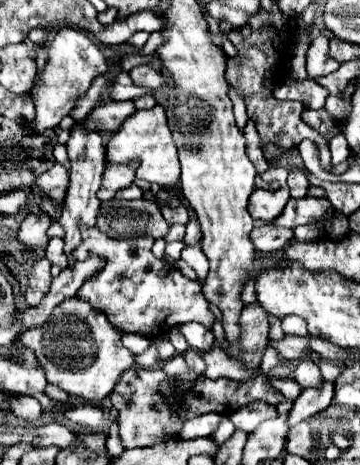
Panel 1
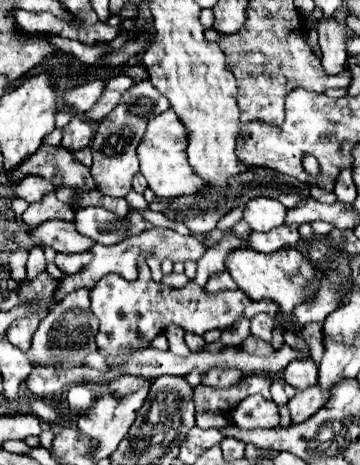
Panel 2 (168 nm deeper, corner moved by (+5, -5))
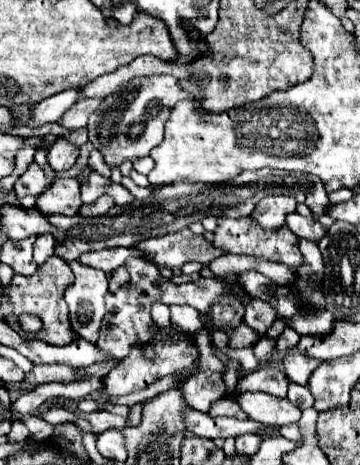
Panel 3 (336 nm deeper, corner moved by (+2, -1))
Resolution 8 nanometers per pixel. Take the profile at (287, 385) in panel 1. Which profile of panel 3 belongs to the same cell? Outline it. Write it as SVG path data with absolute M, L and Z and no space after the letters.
M295 382L289 384L289 394L287 394L287 398L289 398L297 408L309 408L309 406L313 406L309 388L307 388L307 386L301 386L301 384L295 384Z

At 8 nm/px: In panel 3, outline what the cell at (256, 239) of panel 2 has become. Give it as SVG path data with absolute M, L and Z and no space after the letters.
M297 212L287 216L285 224L297 238L305 238L305 240L313 240L313 242L317 242L319 236L323 236L323 232L327 232L315 218L303 218Z

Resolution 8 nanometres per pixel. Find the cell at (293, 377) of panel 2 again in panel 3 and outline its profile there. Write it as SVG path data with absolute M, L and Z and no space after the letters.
M295 352L295 356L287 356L287 360L283 360L285 366L285 374L289 376L291 382L295 384L307 384L311 372L319 366L319 360L311 360L307 356L299 356L299 352Z

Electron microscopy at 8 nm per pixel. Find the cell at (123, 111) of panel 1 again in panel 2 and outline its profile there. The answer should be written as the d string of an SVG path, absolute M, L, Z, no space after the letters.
M72 116L72 120L64 126L62 130L62 142L60 146L64 150L70 150L70 152L78 152L82 148L86 148L92 140L92 134L94 134L94 124L90 124L86 118L82 116Z

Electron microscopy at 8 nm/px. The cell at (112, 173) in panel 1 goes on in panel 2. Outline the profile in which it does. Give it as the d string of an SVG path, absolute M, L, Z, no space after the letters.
M144 80L144 82L138 82L132 88L128 88L128 92L124 92L120 104L96 126L94 138L90 144L90 150L94 156L94 164L90 170L96 180L98 190L102 194L116 196L116 198L124 198L128 194L128 190L132 188L132 176L138 172L138 166L140 166L136 148L146 132L146 124L152 116L158 116L158 114L166 112L168 108L170 108L168 98L164 98L152 86L152 82Z

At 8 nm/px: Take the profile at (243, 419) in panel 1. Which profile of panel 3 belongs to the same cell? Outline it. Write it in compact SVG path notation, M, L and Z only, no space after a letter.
M245 392L235 400L251 420L261 422L269 428L293 424L301 418L301 410L295 408L295 404L291 404L287 398L275 398L261 392Z

